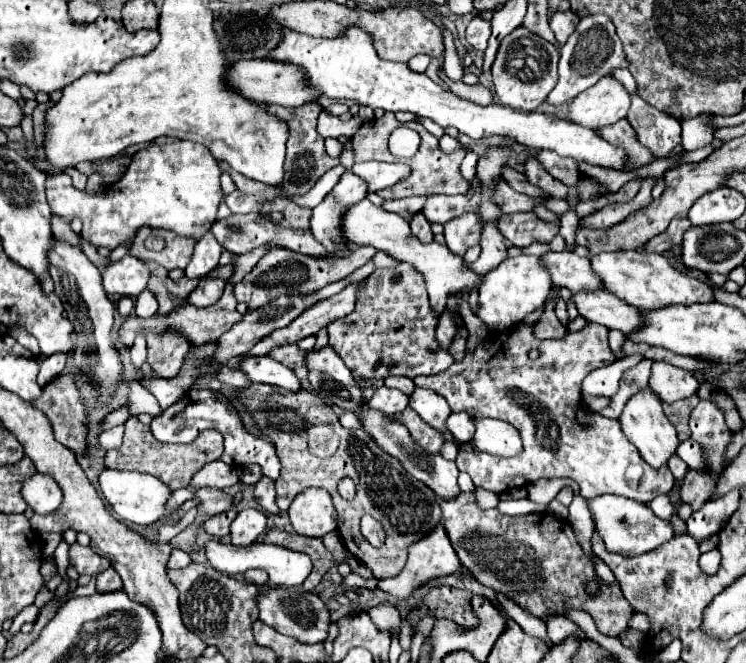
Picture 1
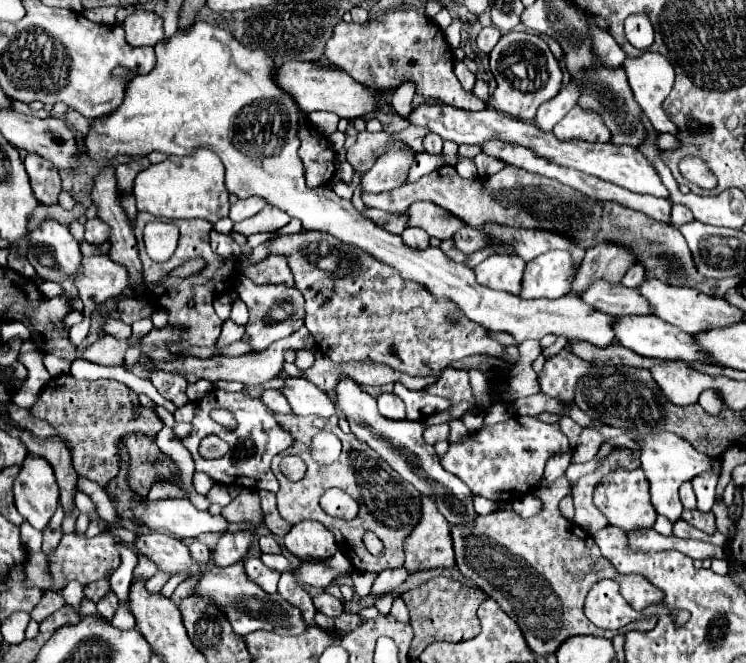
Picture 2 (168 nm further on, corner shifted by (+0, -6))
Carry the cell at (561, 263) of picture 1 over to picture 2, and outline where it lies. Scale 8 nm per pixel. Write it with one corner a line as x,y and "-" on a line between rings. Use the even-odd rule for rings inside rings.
593,281
587,289
587,293
581,295
581,299
615,317
627,317
627,315
653,315
651,305
647,305
645,297
637,289
627,289
623,285
609,285
607,281

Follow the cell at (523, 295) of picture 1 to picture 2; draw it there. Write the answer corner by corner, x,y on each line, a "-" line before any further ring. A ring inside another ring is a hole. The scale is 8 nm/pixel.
549,251
527,263
523,275
521,297
525,299
559,299
569,293
579,263
573,261
569,251

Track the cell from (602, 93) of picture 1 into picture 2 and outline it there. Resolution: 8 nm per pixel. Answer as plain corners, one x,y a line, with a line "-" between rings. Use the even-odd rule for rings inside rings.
575,105
553,129
553,135
559,141
571,141
581,139
589,143
607,143
611,139
611,133
601,123
601,117
595,111
585,111

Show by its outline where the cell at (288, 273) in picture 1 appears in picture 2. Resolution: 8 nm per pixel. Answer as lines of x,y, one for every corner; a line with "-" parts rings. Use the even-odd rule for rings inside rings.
269,255
265,261
251,265
245,269
245,275
253,279
253,283
283,283
287,287
293,287
293,273
287,265
287,259
283,255

